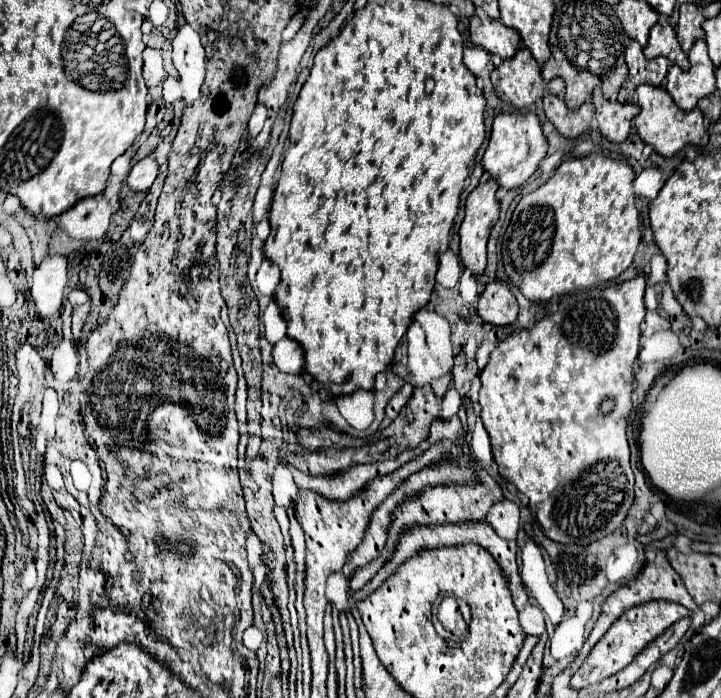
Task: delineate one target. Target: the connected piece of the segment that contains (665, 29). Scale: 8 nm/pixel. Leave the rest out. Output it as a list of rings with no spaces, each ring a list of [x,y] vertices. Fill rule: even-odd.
[[[657,23],[651,27],[651,33],[649,33],[649,43],[647,47],[643,49],[645,57],[647,59],[655,59],[659,55],[667,57],[671,63],[679,65],[683,71],[689,69],[689,61],[687,61],[687,55],[683,53],[677,37],[675,37],[675,31],[671,29],[671,25],[663,25],[663,23]]]

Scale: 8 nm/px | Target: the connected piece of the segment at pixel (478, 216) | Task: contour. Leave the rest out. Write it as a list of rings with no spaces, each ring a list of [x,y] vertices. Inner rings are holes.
[[[489,179],[483,185],[477,185],[465,203],[465,219],[461,223],[461,263],[475,277],[483,275],[487,265],[487,239],[491,227],[499,219],[499,203],[495,199],[497,183]]]

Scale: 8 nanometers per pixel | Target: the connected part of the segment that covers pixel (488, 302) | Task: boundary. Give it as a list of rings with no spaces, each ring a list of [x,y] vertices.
[[[493,281],[479,297],[477,311],[491,325],[513,325],[517,321],[517,299],[507,283]]]

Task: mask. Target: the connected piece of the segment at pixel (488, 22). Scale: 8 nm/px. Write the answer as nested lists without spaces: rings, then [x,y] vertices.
[[[473,17],[469,23],[469,33],[473,45],[483,47],[491,55],[499,55],[501,59],[513,57],[521,43],[521,37],[515,29],[509,29],[495,19]]]

